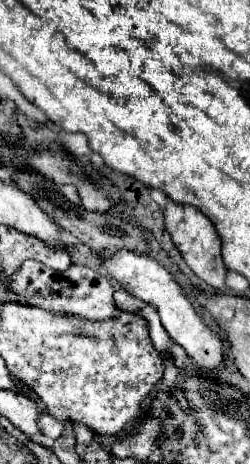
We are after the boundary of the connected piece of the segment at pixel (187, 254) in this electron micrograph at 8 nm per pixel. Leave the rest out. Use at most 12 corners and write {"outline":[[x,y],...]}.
{"outline":[[166,202],[164,222],[188,268],[226,290],[212,222],[188,204]]}

